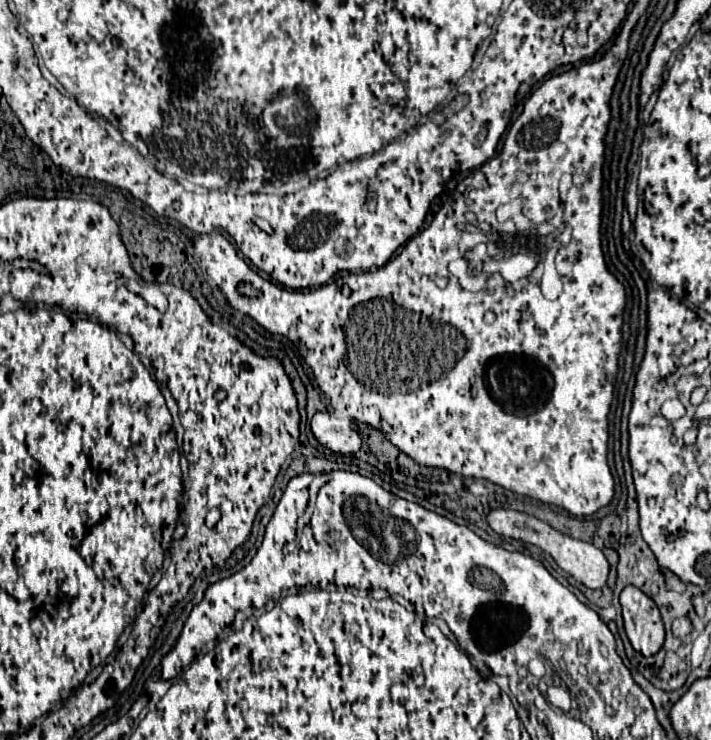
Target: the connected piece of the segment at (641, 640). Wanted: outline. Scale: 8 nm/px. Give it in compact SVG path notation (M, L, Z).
M627 586L621 592L621 606L625 632L633 648L643 656L657 654L665 640L665 628L657 604L639 588Z

